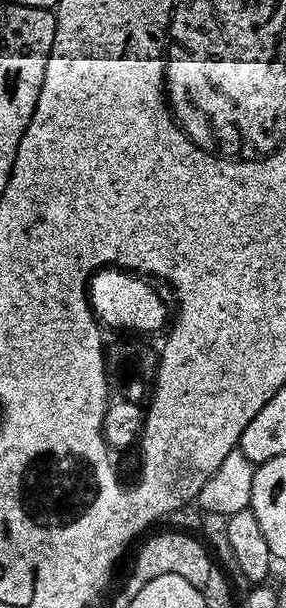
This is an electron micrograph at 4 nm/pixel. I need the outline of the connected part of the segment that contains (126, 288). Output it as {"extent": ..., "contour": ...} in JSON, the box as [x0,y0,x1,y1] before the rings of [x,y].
{"extent":[83,264,179,337],"contour":[[[109,264],[93,270],[95,270],[95,276],[87,274],[83,282],[83,302],[87,302],[87,306],[95,306],[95,320],[107,322],[103,326],[101,337],[115,330],[117,324],[137,326],[137,328],[157,328],[159,324],[167,326],[177,322],[179,316],[169,298],[169,288],[165,284],[165,277],[169,275],[167,271],[143,264],[133,266],[131,274],[109,270]]]}

